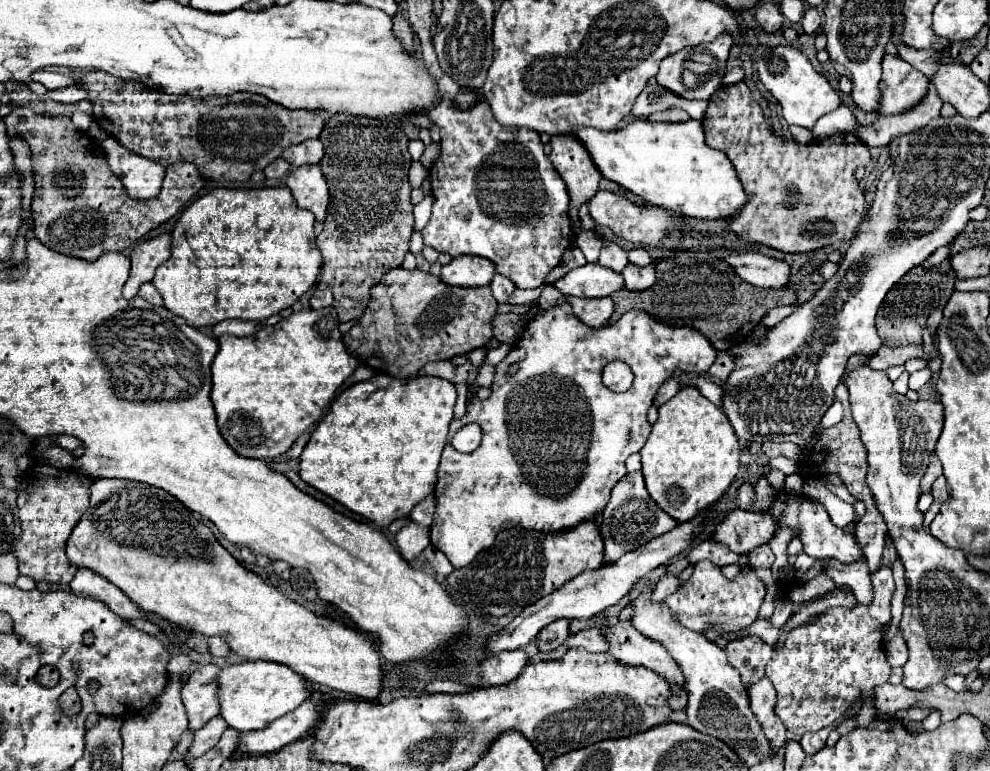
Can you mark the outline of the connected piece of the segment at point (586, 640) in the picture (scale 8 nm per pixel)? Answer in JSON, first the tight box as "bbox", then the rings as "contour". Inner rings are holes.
{"bbox":[566,628,608,652],"contour":[[[602,628],[582,630],[582,632],[578,632],[566,640],[566,648],[578,648],[578,646],[582,646],[590,652],[606,652],[608,650],[608,642],[604,638]]]}

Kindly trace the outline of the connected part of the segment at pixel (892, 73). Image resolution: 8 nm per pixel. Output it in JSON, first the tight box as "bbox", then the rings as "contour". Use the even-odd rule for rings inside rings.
{"bbox":[878,54,928,118],"contour":[[[884,54],[880,90],[882,90],[882,108],[878,112],[878,118],[892,116],[916,106],[926,96],[928,78],[902,58]]]}

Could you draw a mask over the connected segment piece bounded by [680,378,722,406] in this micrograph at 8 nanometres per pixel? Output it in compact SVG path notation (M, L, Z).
M690 378L690 380L680 380L682 382L682 388L684 386L694 386L700 390L702 396L706 396L710 402L714 402L716 406L720 406L720 400L722 400L722 390L718 384L710 382L710 380L704 380L704 378Z

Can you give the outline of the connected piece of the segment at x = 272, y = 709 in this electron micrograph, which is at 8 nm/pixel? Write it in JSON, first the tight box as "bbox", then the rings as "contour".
{"bbox":[216,660,310,732],"contour":[[[266,660],[242,662],[236,666],[222,668],[220,674],[216,676],[216,686],[218,686],[220,716],[230,728],[240,732],[268,726],[272,720],[292,712],[298,704],[302,704],[310,696],[310,692],[304,686],[304,678],[300,674],[294,674],[288,666]]]}

